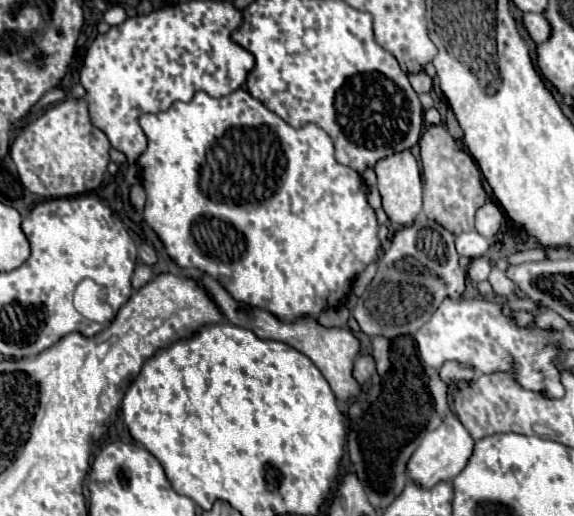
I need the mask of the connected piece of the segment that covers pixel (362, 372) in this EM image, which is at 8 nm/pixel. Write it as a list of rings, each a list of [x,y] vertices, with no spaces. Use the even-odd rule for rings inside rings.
[[[370,355],[358,357],[358,359],[354,361],[354,377],[356,377],[356,381],[358,381],[358,383],[364,383],[364,381],[372,375],[374,369],[376,369],[376,365],[374,365],[374,359],[372,359]]]

